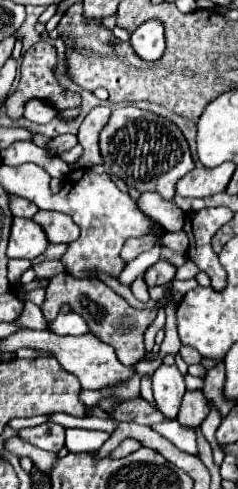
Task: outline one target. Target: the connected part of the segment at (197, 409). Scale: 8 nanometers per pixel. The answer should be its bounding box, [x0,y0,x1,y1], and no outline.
[178,390,208,428]

